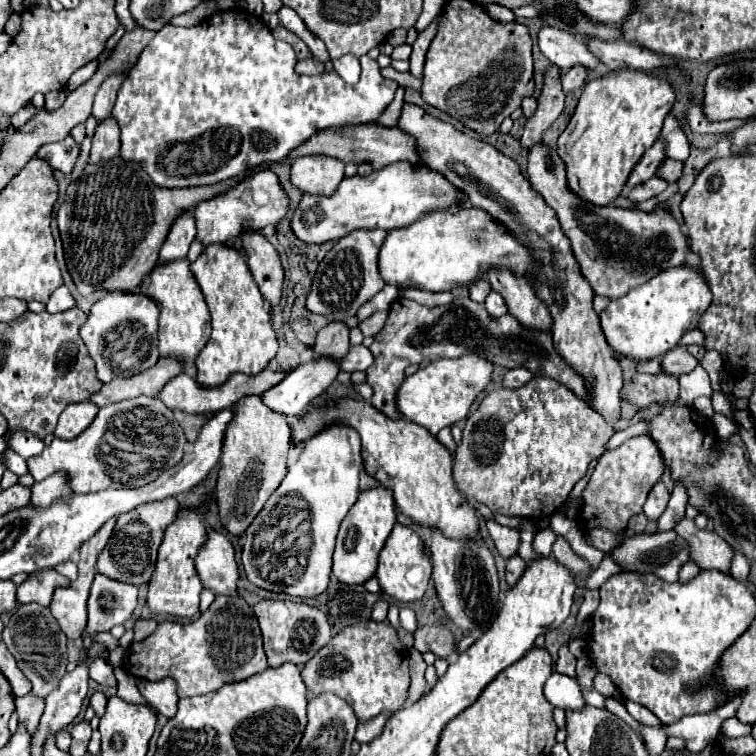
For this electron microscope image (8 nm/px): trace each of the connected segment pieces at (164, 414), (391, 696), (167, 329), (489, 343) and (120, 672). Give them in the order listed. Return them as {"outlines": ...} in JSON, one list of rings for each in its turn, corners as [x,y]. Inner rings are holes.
{"outlines":[[[[137,397],[99,409],[93,423],[71,441],[55,437],[37,457],[27,459],[35,481],[63,471],[73,493],[93,493],[107,487],[143,487],[171,469],[183,457],[185,433],[169,407],[157,397]]],[[[363,621],[351,627],[345,627],[339,635],[335,635],[303,669],[303,681],[311,695],[319,695],[323,691],[335,691],[341,699],[345,699],[357,713],[359,721],[367,721],[379,713],[397,713],[405,707],[407,691],[409,691],[409,651],[401,645],[395,629],[389,621],[375,623]]],[[[175,259],[169,263],[157,263],[149,273],[147,295],[161,307],[159,315],[159,351],[161,355],[183,357],[185,363],[195,363],[199,351],[205,347],[211,335],[211,315],[203,293],[189,269],[189,259]]],[[[399,297],[393,301],[389,309],[387,323],[383,331],[375,337],[373,345],[369,347],[375,361],[367,369],[367,383],[373,387],[371,403],[375,409],[383,411],[387,417],[401,417],[395,407],[395,391],[399,383],[403,383],[403,371],[411,363],[435,361],[435,359],[457,359],[465,353],[475,353],[483,359],[489,359],[493,365],[501,367],[525,367],[533,373],[533,377],[551,377],[561,381],[581,399],[591,399],[591,391],[583,375],[579,375],[565,359],[557,353],[551,333],[541,329],[531,329],[531,351],[529,351],[529,329],[523,327],[515,317],[503,315],[493,319],[485,305],[473,303],[471,299],[455,299],[443,307],[423,307],[411,299]]],[[[123,668],[114,669],[114,675],[118,681],[117,696],[125,699],[127,703],[137,703],[137,705],[149,705],[147,701],[143,701],[143,695],[136,685],[136,678],[131,677]],[[135,693],[135,695],[133,695]]]]}

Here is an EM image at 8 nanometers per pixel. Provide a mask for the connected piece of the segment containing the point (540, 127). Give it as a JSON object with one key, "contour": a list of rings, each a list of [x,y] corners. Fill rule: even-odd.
{"contour":[[[551,65],[545,75],[545,85],[543,85],[541,97],[537,99],[539,107],[537,107],[535,115],[531,119],[527,119],[527,125],[525,125],[525,131],[521,137],[521,147],[531,149],[533,145],[537,145],[541,141],[543,131],[549,129],[551,123],[561,115],[561,111],[565,107],[565,93],[559,87],[559,79],[561,79],[559,67]]]}

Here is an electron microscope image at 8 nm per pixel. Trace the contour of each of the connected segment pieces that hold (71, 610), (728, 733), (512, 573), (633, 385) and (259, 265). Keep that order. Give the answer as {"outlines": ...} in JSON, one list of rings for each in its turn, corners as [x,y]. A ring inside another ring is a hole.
{"outlines":[[[[115,517],[109,519],[91,539],[87,539],[87,541],[82,544],[79,549],[79,563],[77,563],[77,567],[79,567],[79,577],[77,577],[75,581],[71,581],[67,587],[57,587],[55,593],[53,593],[53,601],[51,601],[51,605],[49,605],[51,615],[59,621],[63,633],[65,633],[67,637],[71,637],[71,639],[81,637],[83,627],[85,627],[85,623],[87,623],[87,595],[89,595],[89,587],[91,587],[91,583],[93,583],[93,577],[95,577],[95,573],[97,573],[97,571],[95,571],[95,561],[97,561],[97,557],[95,557],[95,547],[97,547],[99,551],[104,549],[115,529],[115,521],[117,521]]],[[[735,717],[727,719],[721,729],[719,729],[719,737],[727,737],[727,739],[733,739],[733,737],[743,737],[743,735],[749,735],[751,733],[751,725],[743,725],[739,723]]],[[[519,555],[509,557],[509,559],[507,559],[507,573],[505,573],[507,583],[509,583],[509,585],[515,585],[515,583],[519,581],[519,577],[523,575],[525,569],[527,569],[527,563],[525,563]]],[[[659,373],[659,375],[633,375],[631,383],[625,383],[621,389],[621,401],[629,401],[639,411],[649,405],[665,405],[669,401],[679,399],[679,383],[675,375]]],[[[243,231],[239,235],[243,251],[247,253],[247,265],[259,291],[265,297],[267,307],[273,307],[281,299],[283,267],[273,245],[259,231]]]]}

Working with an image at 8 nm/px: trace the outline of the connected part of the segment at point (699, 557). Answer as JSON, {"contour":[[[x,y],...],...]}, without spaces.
{"contour":[[[681,519],[675,525],[675,533],[687,541],[691,561],[695,561],[701,569],[715,569],[729,575],[733,549],[725,539],[709,529],[697,529],[691,519]]]}

